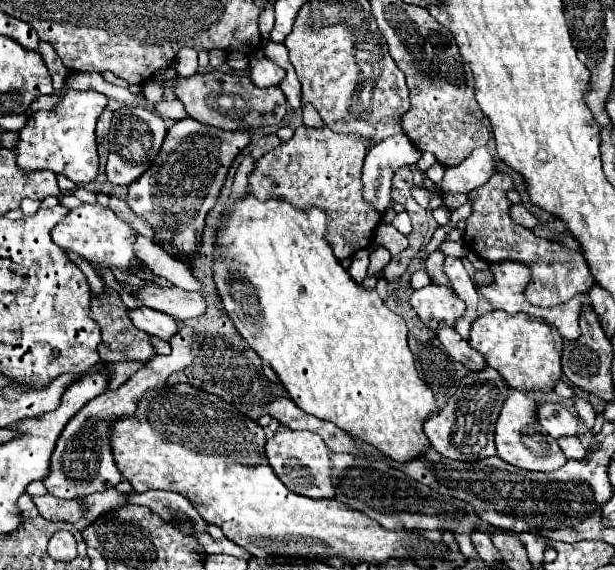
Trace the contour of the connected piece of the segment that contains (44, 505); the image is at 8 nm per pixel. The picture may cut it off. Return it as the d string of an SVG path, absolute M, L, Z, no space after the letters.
M109 489L103 493L93 493L83 499L57 499L53 495L43 495L43 497L33 497L35 507L39 513L49 519L49 521L67 521L73 523L79 531L83 531L93 519L99 515L117 509L127 503L125 495L121 495L117 489Z

